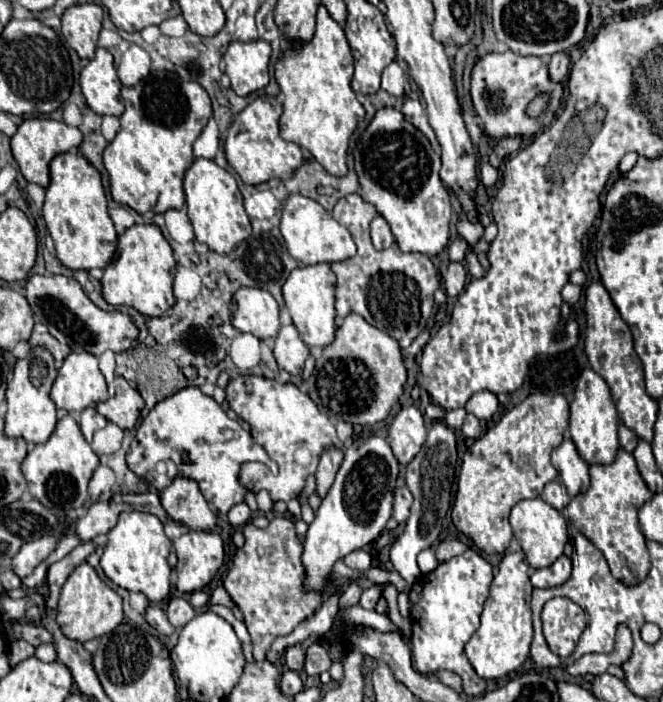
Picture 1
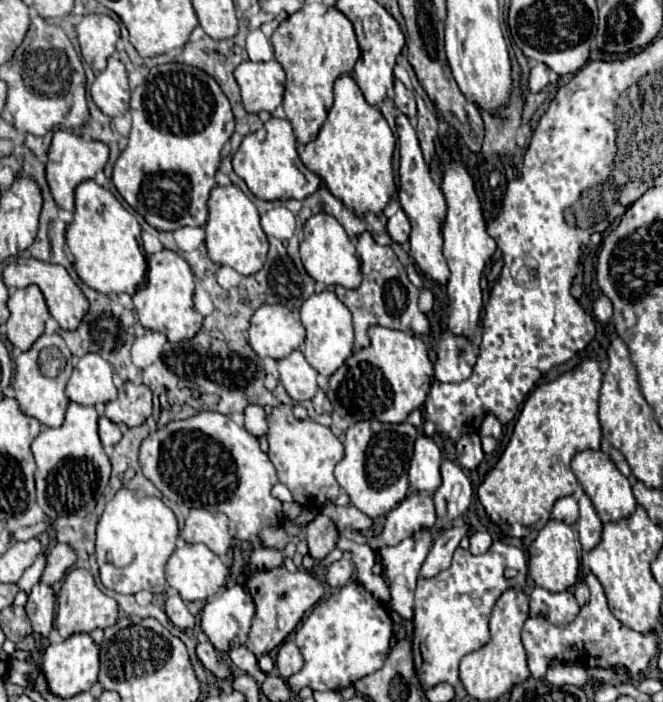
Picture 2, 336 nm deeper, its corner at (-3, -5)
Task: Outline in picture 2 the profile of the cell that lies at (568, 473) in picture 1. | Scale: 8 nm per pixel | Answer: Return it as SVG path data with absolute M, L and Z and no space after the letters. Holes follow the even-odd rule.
M586 493L580 495L578 505L580 505L580 519L578 519L580 543L582 543L584 551L590 551L590 547L594 547L594 543L598 543L598 539L602 535L602 521Z

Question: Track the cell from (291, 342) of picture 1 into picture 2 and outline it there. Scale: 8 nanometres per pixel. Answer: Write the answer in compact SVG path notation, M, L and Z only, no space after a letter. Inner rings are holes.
M300 349L292 351L288 357L278 361L278 373L284 389L296 401L312 399L314 393L318 391L318 383L316 383L318 371L306 361Z

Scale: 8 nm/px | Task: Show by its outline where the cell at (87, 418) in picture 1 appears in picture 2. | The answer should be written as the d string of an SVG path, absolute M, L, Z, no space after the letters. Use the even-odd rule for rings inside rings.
M108 417L98 419L98 431L100 431L100 441L104 445L116 445L120 441L120 437L122 437L118 425L112 423Z

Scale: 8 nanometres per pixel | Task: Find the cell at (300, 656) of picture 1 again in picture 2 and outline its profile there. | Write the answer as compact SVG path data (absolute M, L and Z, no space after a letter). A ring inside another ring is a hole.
M294 641L282 643L282 647L278 651L278 657L276 657L276 669L278 669L278 673L284 679L288 679L290 675L298 673L302 669L302 665L304 665L304 659L302 659L302 653L296 647L296 643Z

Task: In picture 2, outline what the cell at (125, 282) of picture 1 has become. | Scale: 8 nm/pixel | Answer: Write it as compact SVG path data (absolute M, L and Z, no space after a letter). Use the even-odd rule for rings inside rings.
M170 249L146 255L146 261L148 261L146 283L132 295L138 321L142 323L144 329L164 333L170 341L192 339L202 327L202 315L194 309L192 303L194 275L190 271L190 265L176 251Z

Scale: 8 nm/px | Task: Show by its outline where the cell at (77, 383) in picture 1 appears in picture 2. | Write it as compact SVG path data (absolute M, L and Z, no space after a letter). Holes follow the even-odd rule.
M86 353L74 367L74 373L66 387L66 395L70 401L78 405L114 401L116 387L112 379L114 379L112 365L104 361L98 353Z

